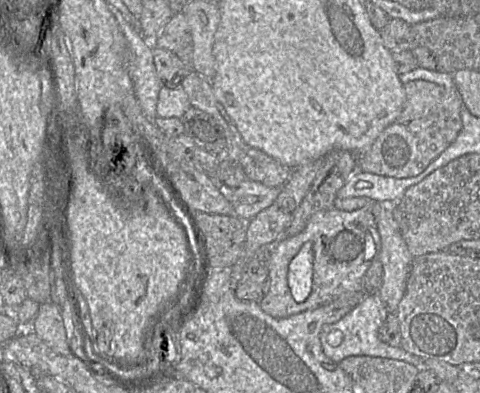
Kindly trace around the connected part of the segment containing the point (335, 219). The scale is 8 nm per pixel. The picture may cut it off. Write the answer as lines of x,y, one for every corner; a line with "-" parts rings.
335,206
314,214
305,229
292,237
281,237
271,246
268,279
259,305
269,316
280,319
314,310
342,294
363,289
363,278
372,262
379,259
381,239
370,207
343,211

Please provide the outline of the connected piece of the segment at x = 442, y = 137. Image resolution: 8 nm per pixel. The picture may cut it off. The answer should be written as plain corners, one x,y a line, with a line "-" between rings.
415,80
404,85
406,100
399,117
387,126
371,147
357,155
357,170
394,178
410,178
421,174
458,136
462,129
461,108
463,101
454,85
452,88

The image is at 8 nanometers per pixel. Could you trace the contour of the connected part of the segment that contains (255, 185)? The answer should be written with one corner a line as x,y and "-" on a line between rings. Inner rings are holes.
245,180
236,188
220,185
220,191
233,206
233,216
249,221
277,199
283,186
268,187
260,182

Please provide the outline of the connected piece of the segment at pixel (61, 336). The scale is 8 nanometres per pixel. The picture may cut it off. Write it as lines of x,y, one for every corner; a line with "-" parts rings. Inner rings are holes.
52,302
40,304
38,314
30,326
52,350
62,356
72,354
61,315
61,309

